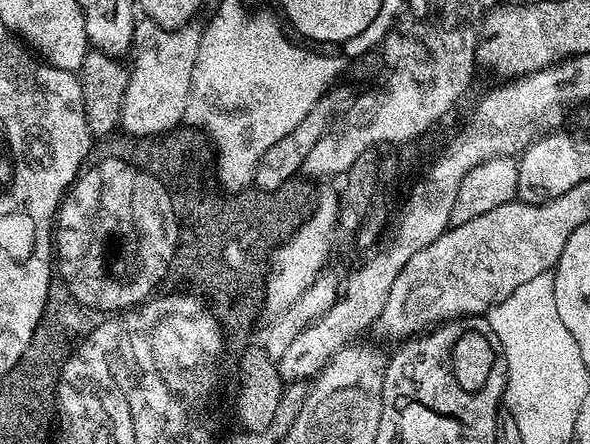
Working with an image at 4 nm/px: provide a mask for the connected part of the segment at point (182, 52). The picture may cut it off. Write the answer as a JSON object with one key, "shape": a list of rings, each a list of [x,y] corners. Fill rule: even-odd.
{"shape":[[[149,17],[136,21],[133,43],[135,63],[129,66],[124,103],[121,104],[119,126],[122,133],[133,138],[157,138],[183,122],[193,80],[193,64],[197,64],[200,33],[200,27],[195,27],[195,24],[166,30]]]}

